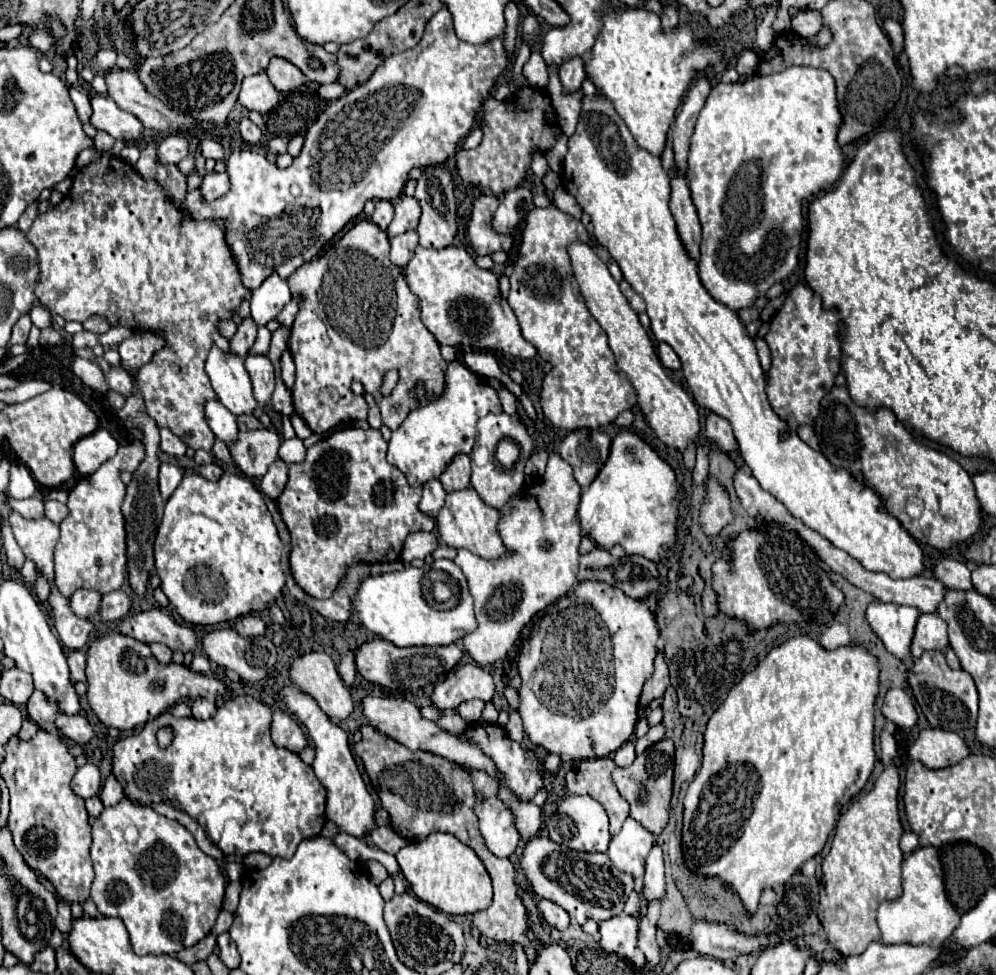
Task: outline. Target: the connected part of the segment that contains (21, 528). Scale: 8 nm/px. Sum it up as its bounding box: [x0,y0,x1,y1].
[10,512,60,584]

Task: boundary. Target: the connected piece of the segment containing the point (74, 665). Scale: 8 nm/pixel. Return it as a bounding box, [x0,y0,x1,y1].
[68,650,86,684]

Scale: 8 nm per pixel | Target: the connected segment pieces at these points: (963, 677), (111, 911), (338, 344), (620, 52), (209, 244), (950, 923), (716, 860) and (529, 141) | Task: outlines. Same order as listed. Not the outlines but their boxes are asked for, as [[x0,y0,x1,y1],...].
[[910,652,978,740],[90,800,226,956],[288,220,446,434],[586,8,722,156],[26,156,252,454],[878,846,960,944],[682,636,880,912],[456,86,560,196]]

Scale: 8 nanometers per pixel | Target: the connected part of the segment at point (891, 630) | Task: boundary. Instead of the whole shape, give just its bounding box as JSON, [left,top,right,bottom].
[866,602,920,662]

